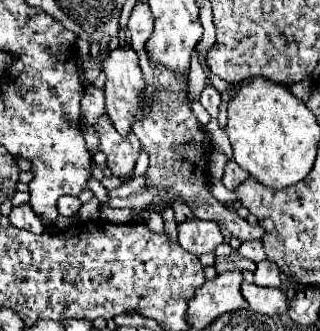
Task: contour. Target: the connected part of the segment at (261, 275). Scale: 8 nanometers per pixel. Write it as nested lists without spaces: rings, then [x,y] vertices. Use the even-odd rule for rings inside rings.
[[[262,260],[262,262],[258,262],[258,268],[254,272],[254,282],[258,286],[266,286],[266,288],[280,288],[282,286],[282,274],[272,262]]]

